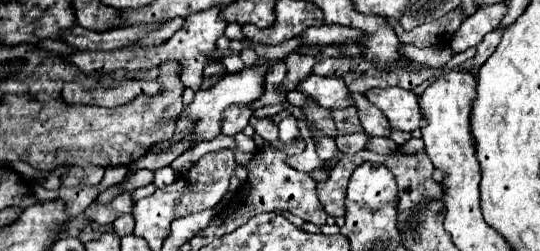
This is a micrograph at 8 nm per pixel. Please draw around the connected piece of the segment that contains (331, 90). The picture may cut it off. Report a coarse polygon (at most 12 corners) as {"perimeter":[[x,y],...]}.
{"perimeter":[[308,76],[298,90],[322,108],[354,106],[342,78]]}

